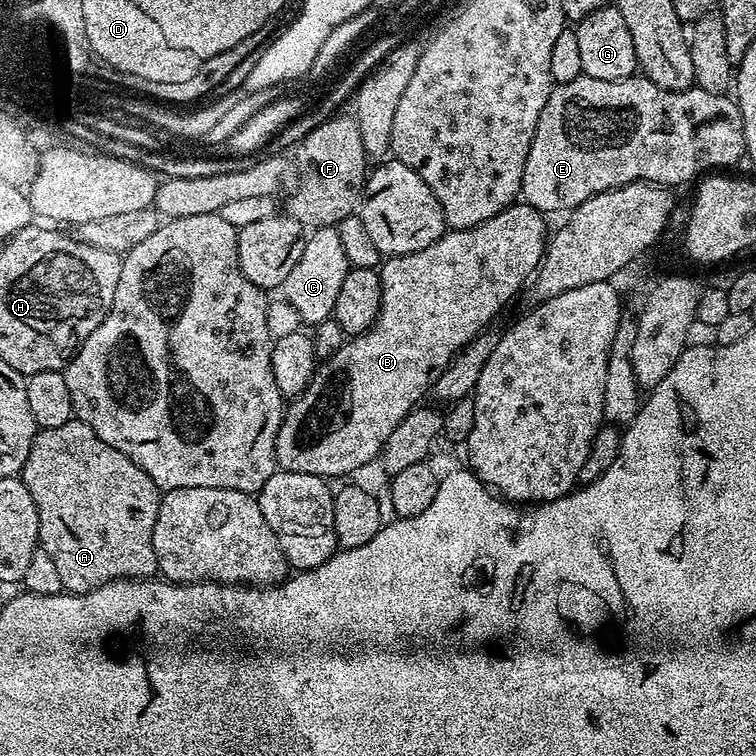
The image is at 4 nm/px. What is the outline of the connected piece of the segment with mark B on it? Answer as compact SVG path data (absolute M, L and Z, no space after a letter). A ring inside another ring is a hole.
M514 202L506 210L502 210L494 218L490 218L485 224L479 224L473 228L458 228L445 231L444 235L434 241L426 250L406 254L405 256L389 256L379 265L380 273L380 312L376 315L376 322L362 336L353 336L345 342L333 356L327 357L312 373L304 391L295 397L287 405L284 418L280 421L280 429L276 435L276 462L285 472L301 472L302 474L314 474L325 478L332 476L344 476L347 472L356 472L363 464L368 464L379 457L384 448L386 438L394 434L394 426L406 418L406 414L421 403L420 400L429 395L433 381L451 363L452 359L461 348L471 343L476 336L489 327L488 324L512 299L516 291L523 289L529 283L530 277L540 267L540 261L544 259L546 241L550 236L550 228L544 225L545 213L531 208L523 202Z

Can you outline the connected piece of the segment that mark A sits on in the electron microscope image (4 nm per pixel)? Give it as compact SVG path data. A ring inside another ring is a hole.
M73 418L62 426L39 429L24 463L22 479L38 510L39 547L50 554L50 559L54 561L65 593L83 594L115 580L152 578L157 575L152 539L161 489L133 460L126 458L122 450L114 450L114 446L102 442L102 438L98 438L90 426Z

